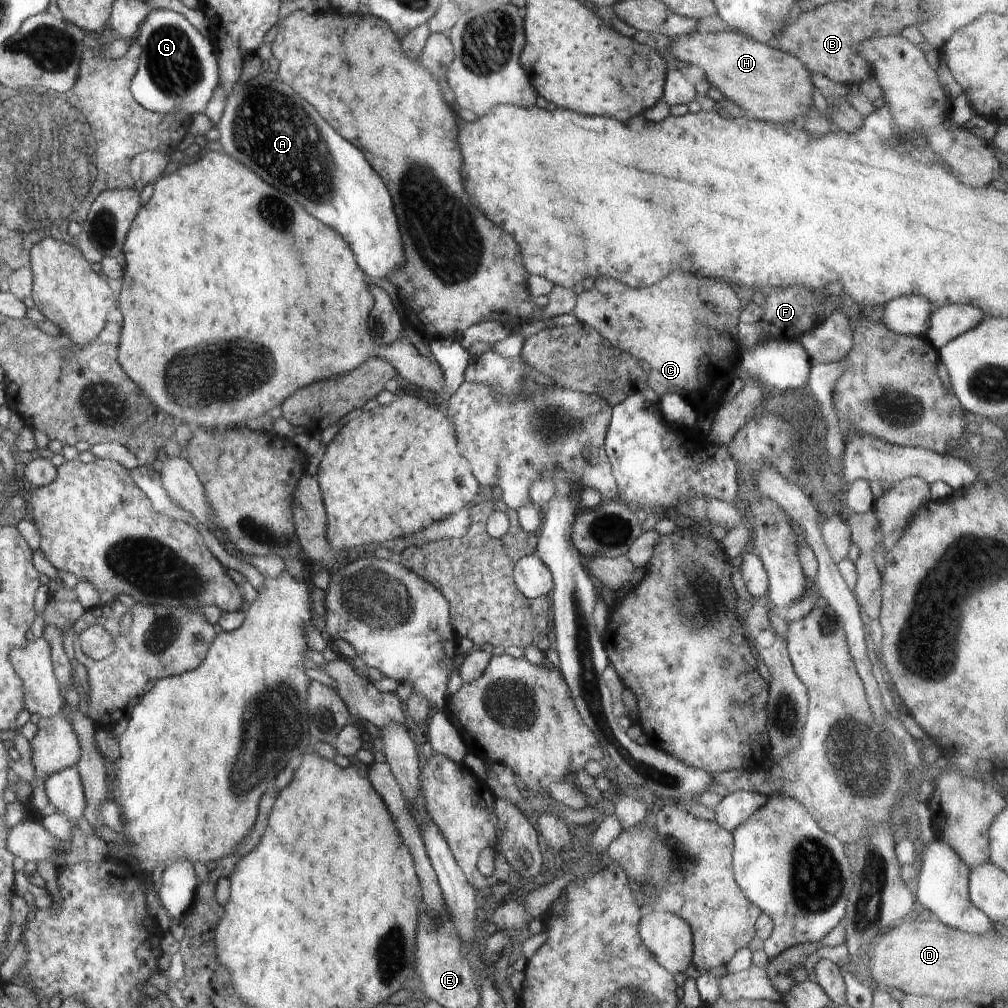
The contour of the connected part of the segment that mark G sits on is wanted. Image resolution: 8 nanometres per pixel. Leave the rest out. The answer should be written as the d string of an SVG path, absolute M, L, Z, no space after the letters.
M168 9L152 10L140 25L134 42L142 48L132 93L146 110L162 116L184 112L204 114L216 86L218 62L211 42L184 15Z

